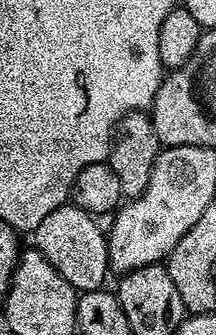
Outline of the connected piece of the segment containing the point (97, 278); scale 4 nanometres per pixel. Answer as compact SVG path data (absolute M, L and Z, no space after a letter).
M66 205L55 209L55 213L47 213L43 221L31 232L32 246L43 257L47 257L50 265L76 291L100 291L106 286L105 275L109 269L109 240L98 220L83 209Z

